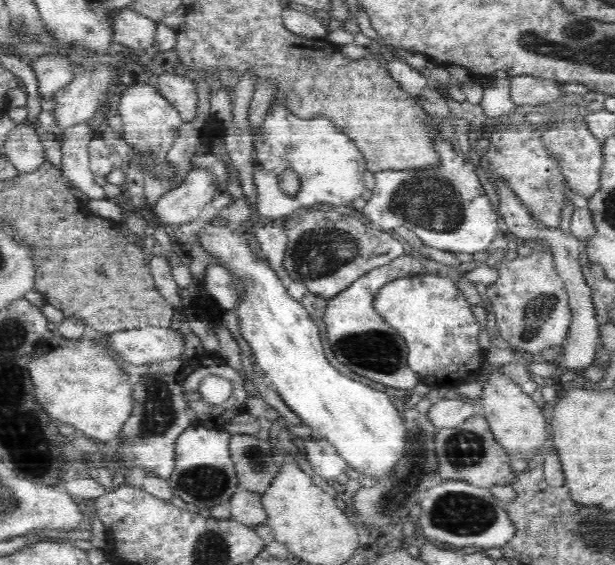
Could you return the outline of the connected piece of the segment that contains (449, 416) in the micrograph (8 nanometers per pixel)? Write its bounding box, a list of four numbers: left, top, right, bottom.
[426,398,477,429]

